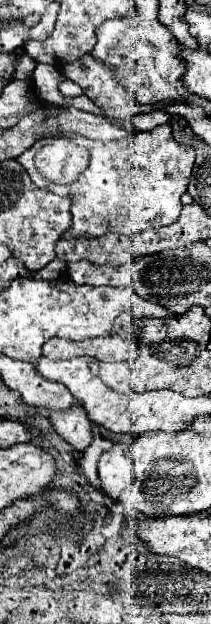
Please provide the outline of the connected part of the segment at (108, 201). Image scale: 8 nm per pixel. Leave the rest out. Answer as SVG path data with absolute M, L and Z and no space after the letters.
M159 125L151 131L135 131L119 141L89 141L91 163L85 169L85 187L53 185L45 181L33 167L33 155L41 147L37 141L31 149L17 157L37 187L49 191L73 193L73 227L63 239L101 237L105 233L133 235L147 227L171 225L181 213L181 195L187 191L193 173L195 151L189 145L179 145L171 135L171 125Z

